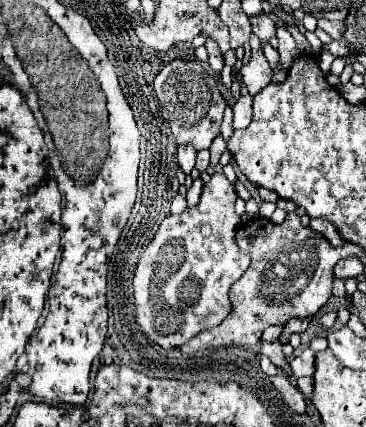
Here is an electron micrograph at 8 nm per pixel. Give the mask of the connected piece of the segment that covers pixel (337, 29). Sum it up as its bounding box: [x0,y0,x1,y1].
[317,20,343,40]

